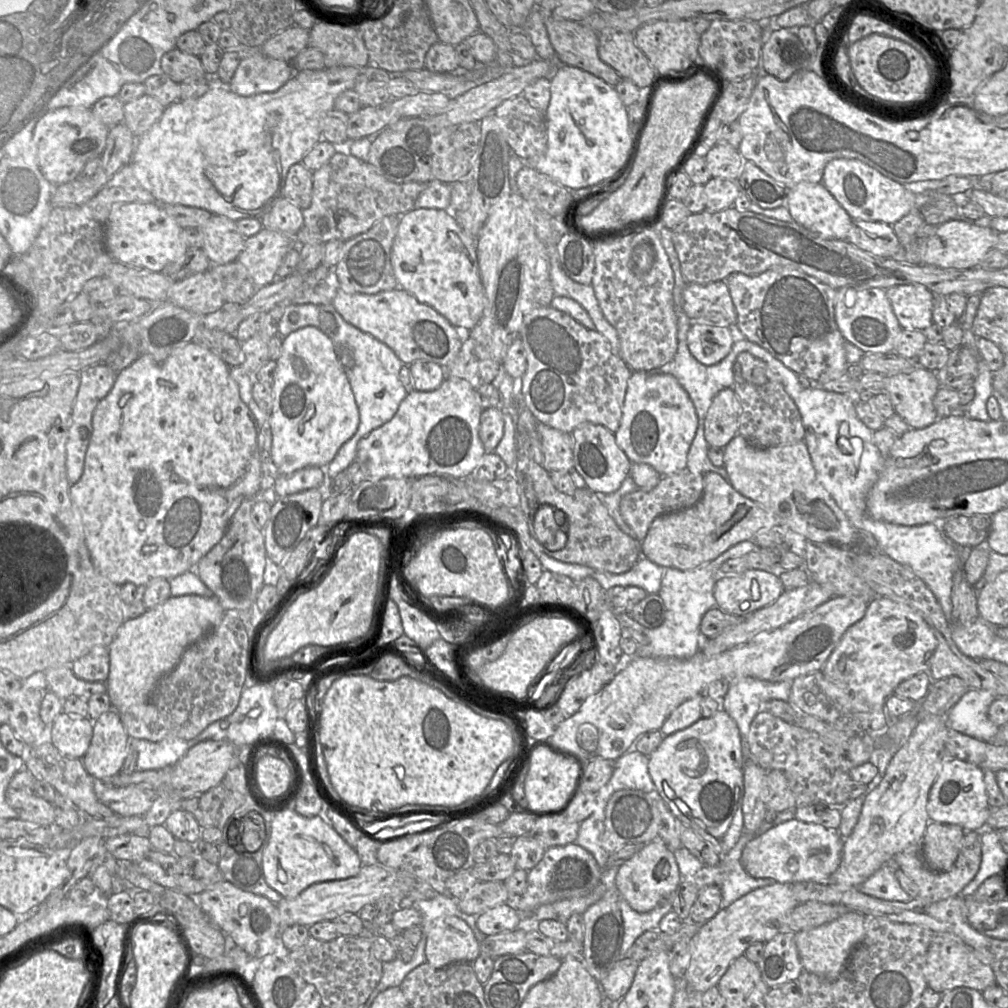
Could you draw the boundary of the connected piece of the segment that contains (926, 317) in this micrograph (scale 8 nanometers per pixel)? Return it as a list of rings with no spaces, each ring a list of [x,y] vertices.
[[[924,285],[892,286],[886,289],[886,295],[903,330],[924,331],[933,324],[934,294]]]

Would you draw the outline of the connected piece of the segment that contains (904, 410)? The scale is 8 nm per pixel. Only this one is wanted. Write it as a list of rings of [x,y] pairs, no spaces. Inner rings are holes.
[[[918,368],[911,373],[899,373],[885,379],[884,392],[889,396],[894,413],[899,415],[912,429],[924,428],[939,417],[933,399],[940,388],[936,371]]]

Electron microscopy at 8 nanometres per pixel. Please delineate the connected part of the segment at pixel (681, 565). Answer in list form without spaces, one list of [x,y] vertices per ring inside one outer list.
[[[707,472],[703,483],[703,494],[696,504],[653,520],[640,542],[641,556],[661,567],[693,570],[714,560],[735,544],[752,540],[762,529],[779,529],[773,513],[739,493],[728,479]]]

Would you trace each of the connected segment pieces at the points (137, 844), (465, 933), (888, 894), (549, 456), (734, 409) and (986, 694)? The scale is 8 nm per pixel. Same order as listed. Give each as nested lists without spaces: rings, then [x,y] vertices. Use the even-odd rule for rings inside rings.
[[[135,834],[109,837],[105,839],[104,844],[115,859],[132,863],[139,863],[153,849],[147,837]]]
[[[443,915],[432,923],[426,937],[427,962],[436,969],[457,962],[473,961],[481,954],[480,944],[468,924],[452,915]]]
[[[892,859],[857,888],[860,892],[888,901],[909,902],[913,898],[905,892],[895,877],[896,863]]]
[[[537,423],[543,453],[542,466],[548,471],[571,471],[574,468],[574,440],[571,433]]]
[[[732,388],[719,391],[704,421],[704,437],[709,446],[724,448],[736,435],[740,402]]]
[[[968,689],[947,713],[948,729],[985,742],[996,742],[999,727],[989,719],[988,710],[997,698],[987,690]]]

